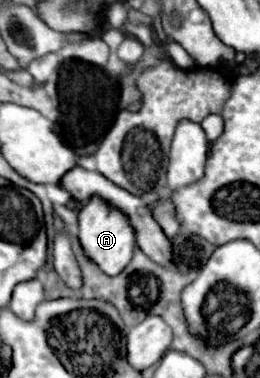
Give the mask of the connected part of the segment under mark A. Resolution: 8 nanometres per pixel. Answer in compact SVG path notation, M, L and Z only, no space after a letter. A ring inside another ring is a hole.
M94 195L90 199L88 205L82 207L80 211L80 227L78 227L78 239L82 243L82 249L84 253L100 265L100 269L108 275L118 275L122 273L122 269L130 263L132 259L132 253L134 253L134 247L136 247L136 237L134 237L134 229L128 221L128 217L112 207L110 203L106 203L102 197Z

